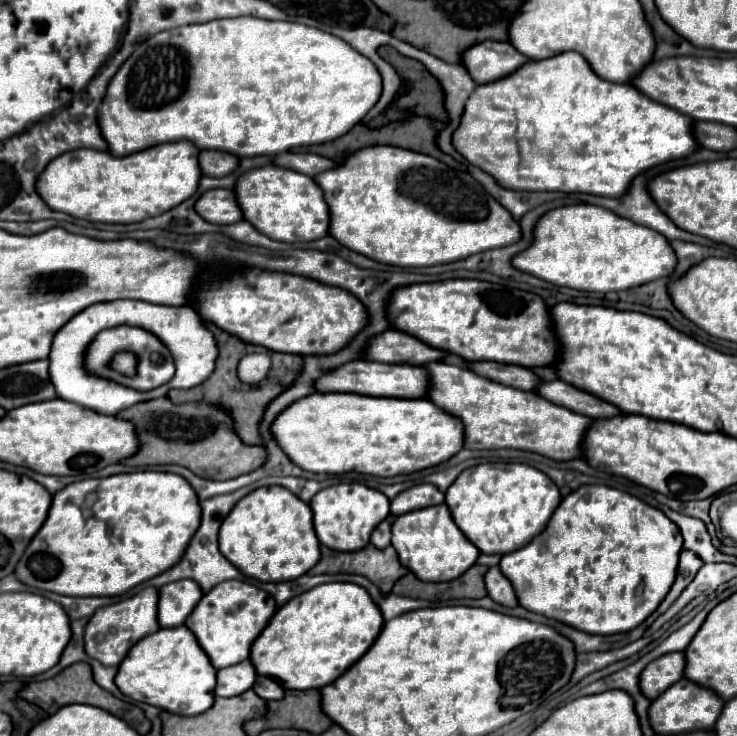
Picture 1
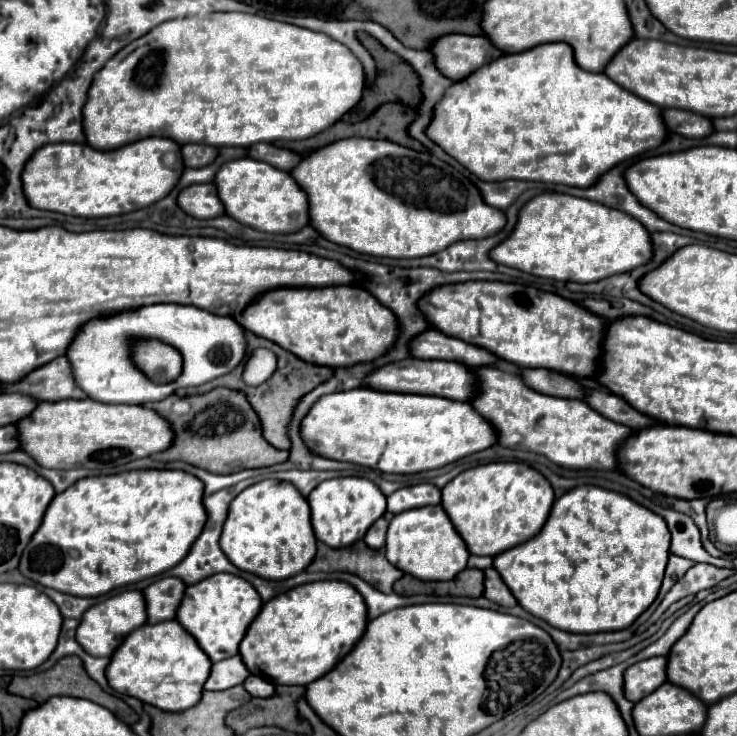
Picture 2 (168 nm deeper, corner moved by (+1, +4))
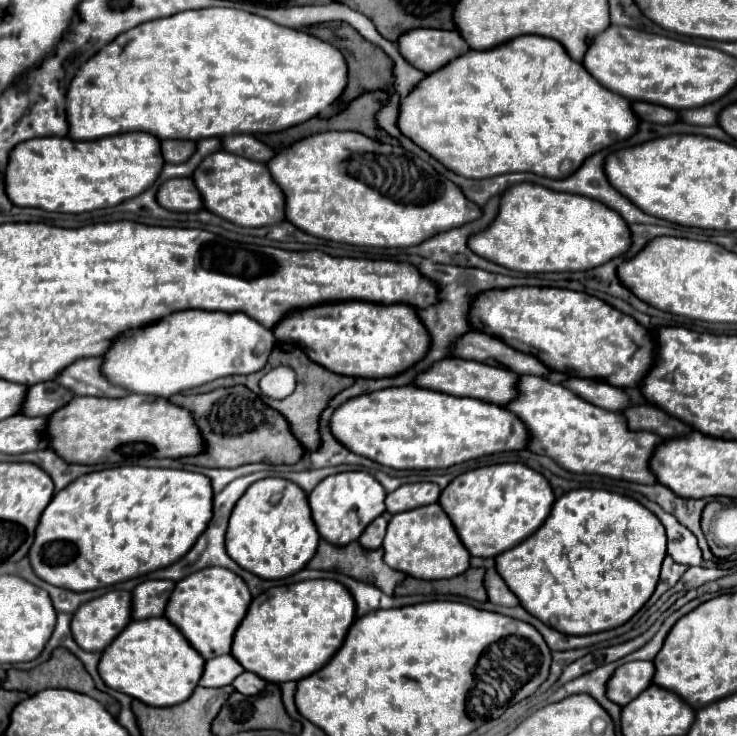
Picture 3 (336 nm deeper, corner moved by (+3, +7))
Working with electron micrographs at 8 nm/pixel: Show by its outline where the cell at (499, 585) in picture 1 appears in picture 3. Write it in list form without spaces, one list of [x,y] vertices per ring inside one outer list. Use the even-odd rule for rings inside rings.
[[[489,568],[485,574],[485,588],[487,588],[487,596],[493,604],[501,604],[501,606],[517,606],[519,600],[515,598],[515,594],[507,588],[507,584],[503,582],[503,578],[497,574],[495,568]]]

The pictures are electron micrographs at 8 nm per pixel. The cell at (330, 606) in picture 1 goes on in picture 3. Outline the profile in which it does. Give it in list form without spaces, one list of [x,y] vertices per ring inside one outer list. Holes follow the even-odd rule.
[[[303,580],[289,586],[269,588],[267,592],[253,598],[247,616],[243,618],[243,622],[235,632],[231,654],[239,660],[239,664],[247,672],[255,672],[259,678],[267,682],[301,680],[315,674],[319,668],[323,668],[323,664],[327,664],[327,660],[331,660],[331,656],[335,656],[353,620],[355,620],[355,600],[351,592],[335,580]]]

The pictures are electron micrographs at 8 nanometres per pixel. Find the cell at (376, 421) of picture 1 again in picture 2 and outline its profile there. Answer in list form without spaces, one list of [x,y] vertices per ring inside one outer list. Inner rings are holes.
[[[369,387],[321,397],[313,405],[309,415],[303,419],[301,433],[309,449],[323,457],[365,465],[371,469],[379,467],[379,471],[383,473],[401,473],[401,475],[439,469],[461,457],[489,449],[491,445],[497,443],[493,427],[489,427],[489,423],[485,423],[485,419],[481,419],[477,411],[469,407],[469,403],[437,399],[433,395],[393,395],[385,391],[373,391]]]

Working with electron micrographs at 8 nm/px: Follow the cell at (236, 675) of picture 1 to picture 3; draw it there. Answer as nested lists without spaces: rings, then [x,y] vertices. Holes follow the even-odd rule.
[[[225,654],[225,656],[217,656],[215,660],[207,660],[205,664],[205,672],[199,680],[199,686],[205,686],[205,688],[217,688],[217,686],[227,686],[235,680],[235,676],[243,674],[243,666],[231,656],[231,654]]]

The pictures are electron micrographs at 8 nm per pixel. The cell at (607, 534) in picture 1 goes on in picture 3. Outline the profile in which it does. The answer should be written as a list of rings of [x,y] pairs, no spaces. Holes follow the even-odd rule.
[[[577,488],[577,490],[571,490],[571,492],[563,494],[559,500],[555,500],[549,518],[543,522],[543,526],[533,536],[529,536],[527,540],[523,540],[515,548],[499,554],[495,558],[495,568],[503,576],[503,580],[511,588],[511,592],[515,592],[515,596],[519,598],[519,604],[529,614],[539,618],[543,624],[547,624],[547,626],[555,628],[557,632],[563,632],[563,634],[595,634],[595,632],[611,630],[611,628],[617,628],[621,624],[625,624],[651,598],[651,594],[653,594],[653,590],[657,586],[657,580],[659,580],[661,562],[663,562],[663,558],[667,554],[667,546],[665,544],[667,544],[667,536],[663,532],[663,524],[659,524],[659,520],[647,508],[643,508],[639,502],[635,502],[631,498],[625,498],[621,494],[615,494],[615,492],[607,492],[607,490]]]

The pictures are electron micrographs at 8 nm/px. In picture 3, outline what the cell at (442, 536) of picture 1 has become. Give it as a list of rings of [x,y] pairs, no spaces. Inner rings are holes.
[[[427,504],[391,516],[383,550],[385,550],[385,562],[391,568],[421,580],[459,576],[469,568],[469,558],[471,558],[467,548],[459,540],[449,516],[443,512],[439,504]]]

